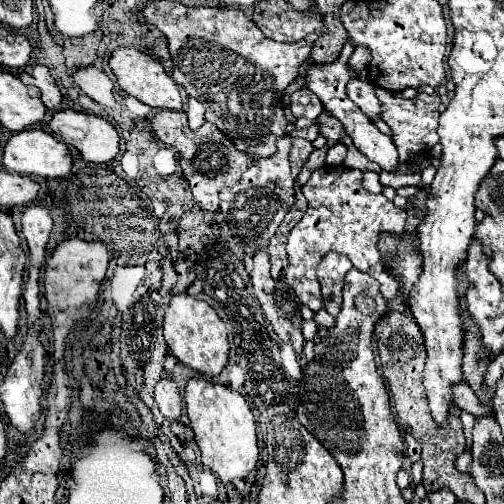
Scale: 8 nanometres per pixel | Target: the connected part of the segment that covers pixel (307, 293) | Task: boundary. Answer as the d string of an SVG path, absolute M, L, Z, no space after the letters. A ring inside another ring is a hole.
M324 166L318 172L312 174L312 178L302 186L302 194L308 200L308 210L302 216L300 222L292 228L288 236L288 270L284 280L292 286L296 296L304 306L318 312L322 309L322 292L320 282L316 277L316 269L320 260L332 250L338 254L344 254L352 260L354 268L374 276L382 286L382 296L386 300L396 298L400 284L396 282L390 268L386 268L386 260L382 252L378 250L380 234L388 232L394 236L404 236L406 226L406 210L396 208L390 200L386 200L382 194L368 194L362 188L362 172L360 170L348 170L344 166Z

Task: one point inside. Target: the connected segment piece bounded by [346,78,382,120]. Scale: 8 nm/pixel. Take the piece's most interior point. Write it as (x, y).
(362, 93)

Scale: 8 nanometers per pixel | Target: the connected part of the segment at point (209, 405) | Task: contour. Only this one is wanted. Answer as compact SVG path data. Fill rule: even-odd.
M202 378L188 380L184 402L194 440L202 454L202 464L216 472L224 484L230 484L236 478L246 478L258 464L256 422L248 402L238 392Z

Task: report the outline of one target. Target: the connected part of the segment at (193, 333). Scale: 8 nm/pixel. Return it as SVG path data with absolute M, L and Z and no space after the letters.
M178 294L170 300L164 314L164 340L172 356L176 356L182 364L198 370L200 374L218 376L228 362L230 345L222 320L214 308L188 294Z

